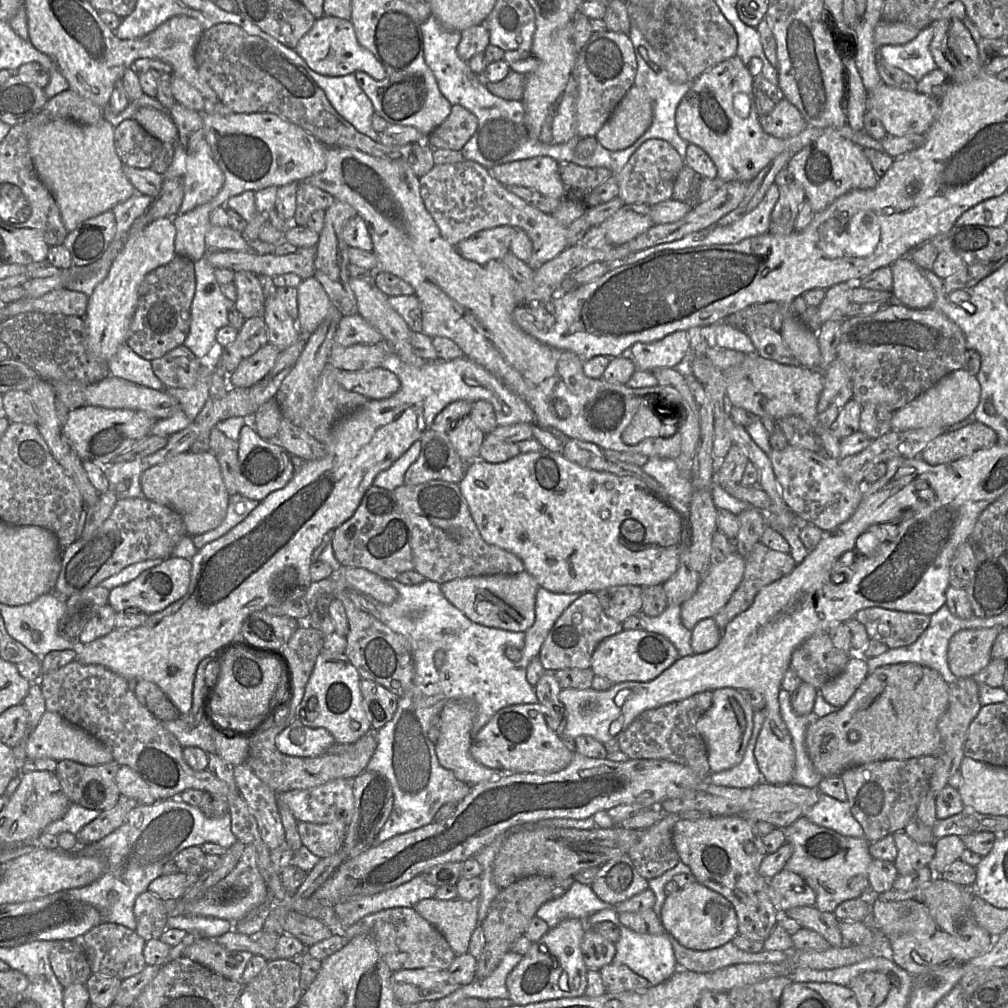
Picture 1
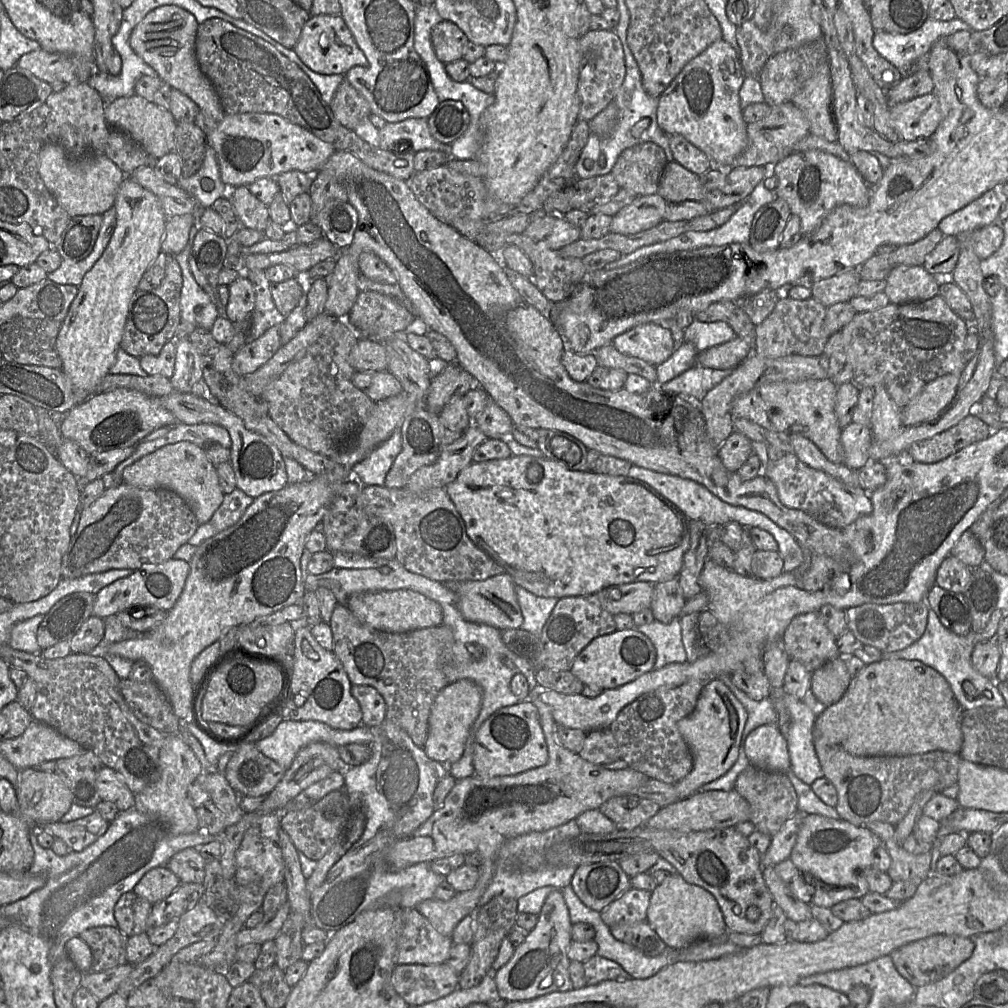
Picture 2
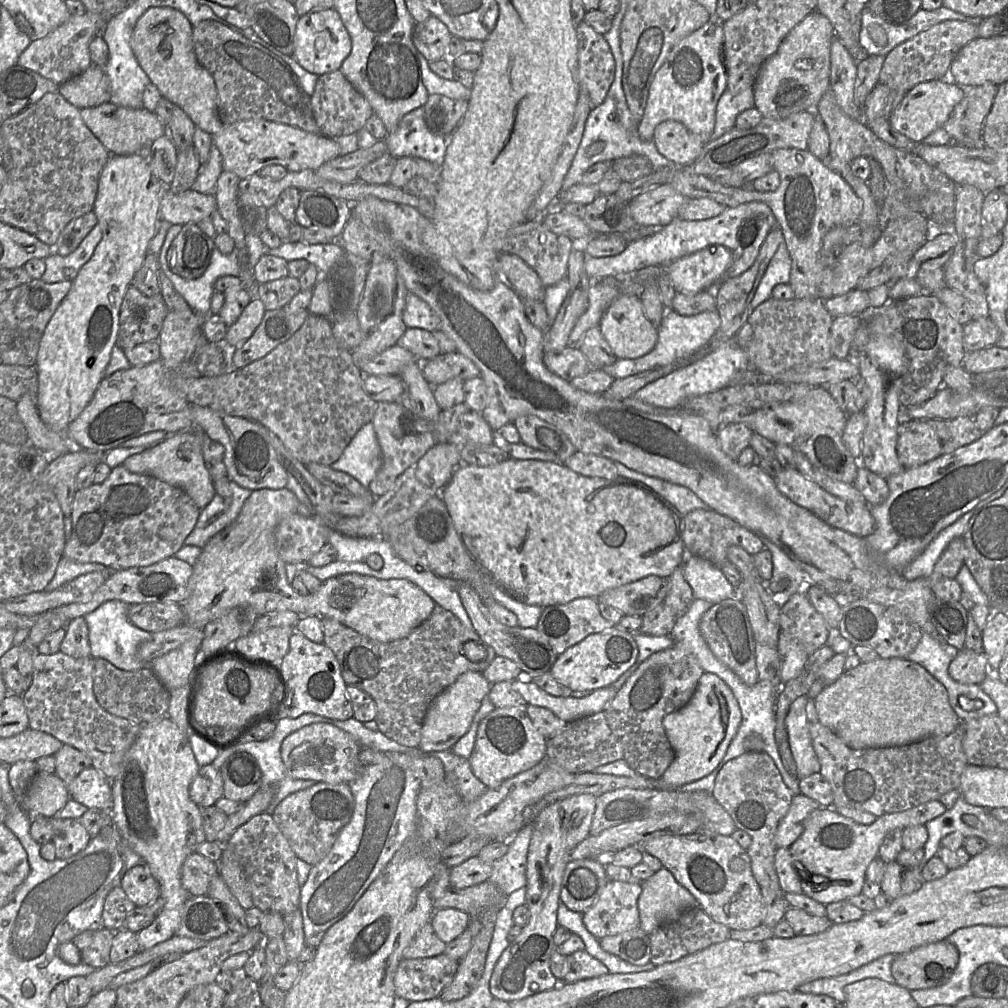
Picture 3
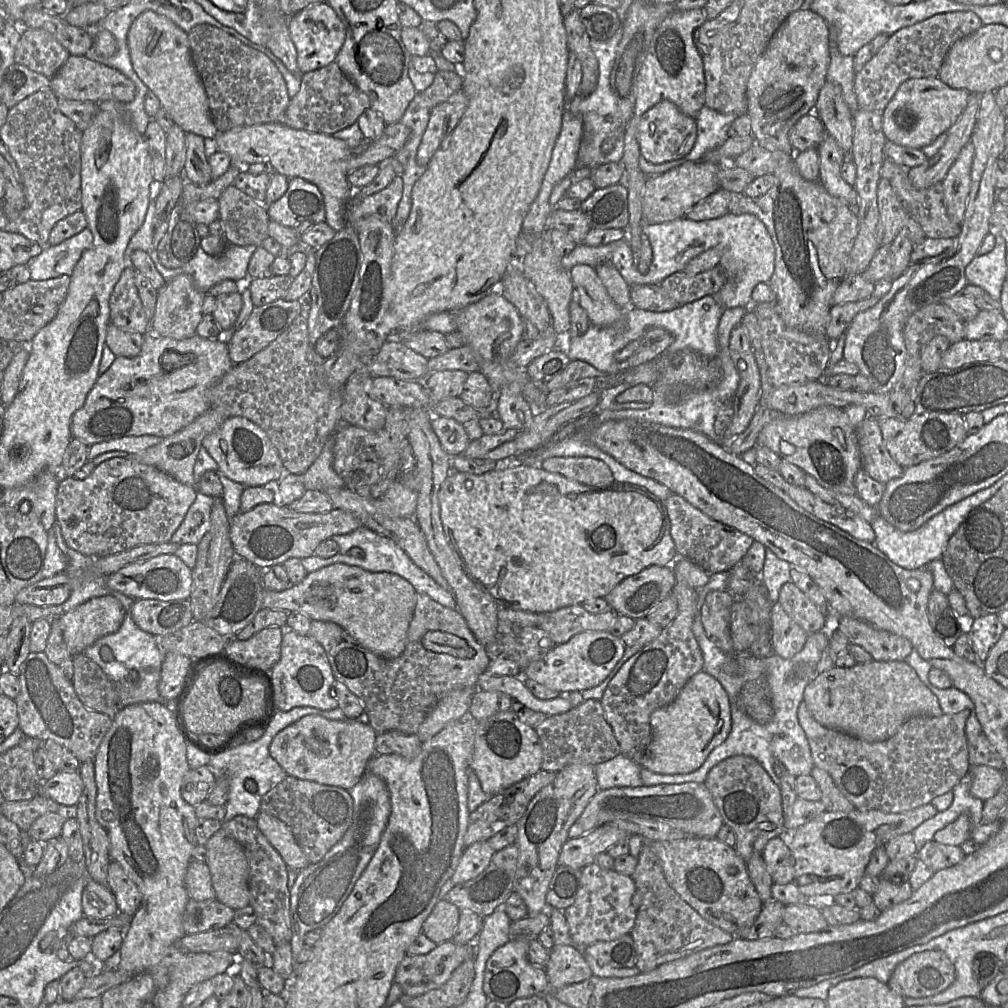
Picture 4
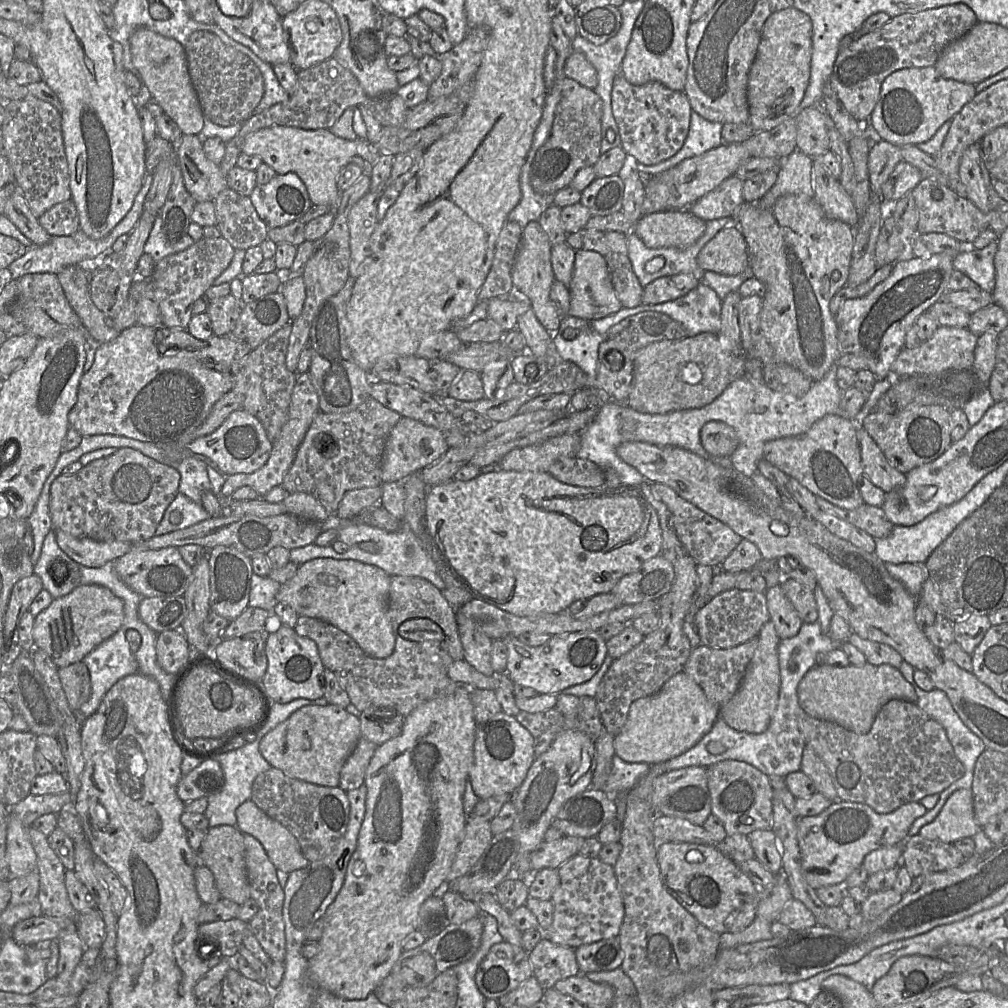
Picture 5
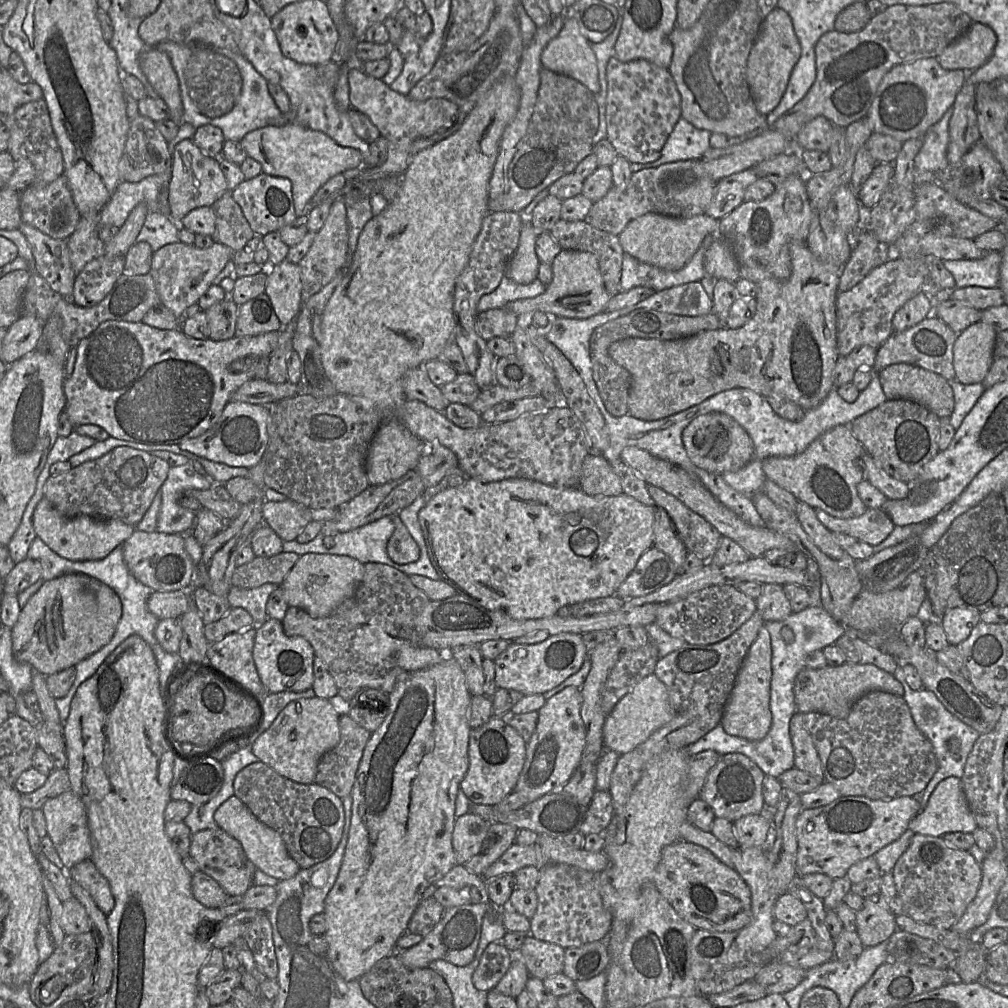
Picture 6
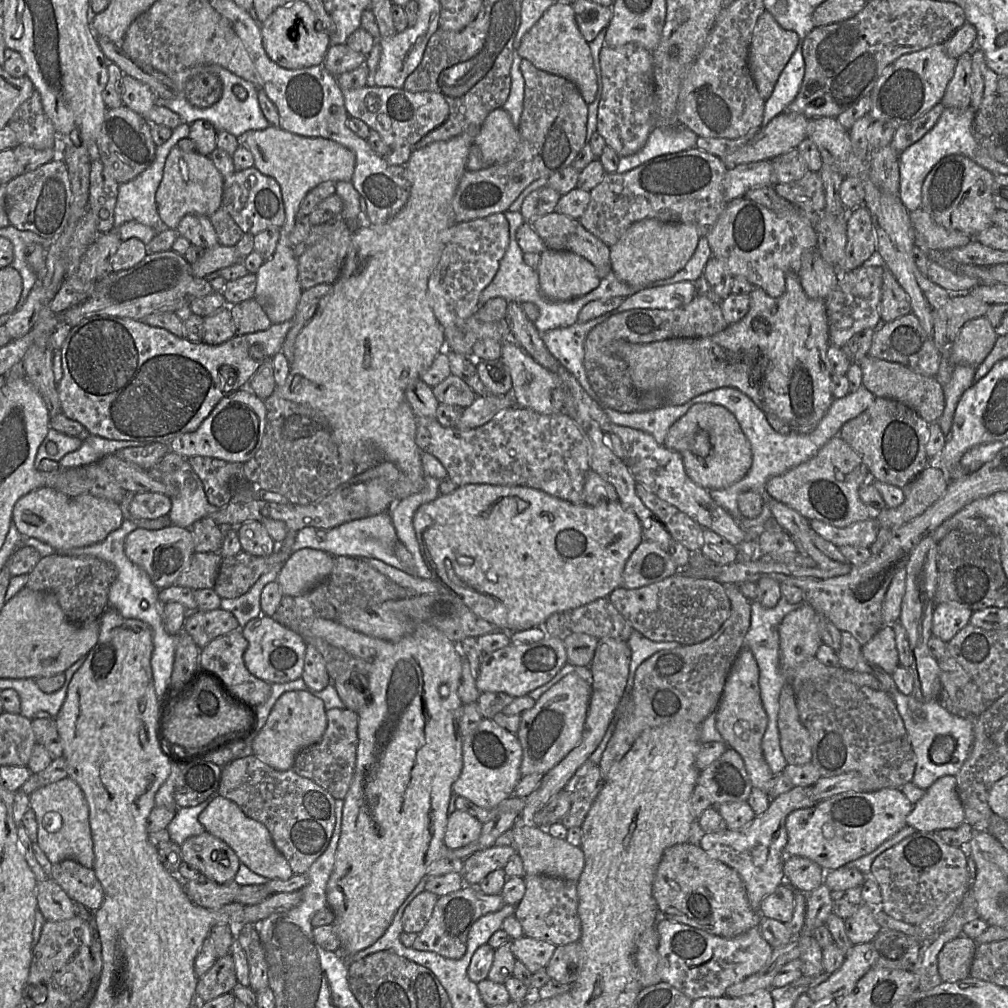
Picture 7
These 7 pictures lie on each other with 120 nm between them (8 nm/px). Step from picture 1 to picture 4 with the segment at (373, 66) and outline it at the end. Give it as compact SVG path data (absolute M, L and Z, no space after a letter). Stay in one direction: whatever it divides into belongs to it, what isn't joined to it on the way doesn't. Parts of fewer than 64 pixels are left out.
M326 2L309 6L288 18L288 28L300 73L311 72L334 62L346 36L344 23Z

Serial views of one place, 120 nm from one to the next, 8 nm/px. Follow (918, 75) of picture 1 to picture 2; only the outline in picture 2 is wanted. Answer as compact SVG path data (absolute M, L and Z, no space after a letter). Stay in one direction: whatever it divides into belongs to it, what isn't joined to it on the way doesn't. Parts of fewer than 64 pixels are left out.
M929 17L920 28L908 34L875 31L872 43L875 50L905 76L910 74L912 64L930 51L934 42L960 30L971 28L957 17L950 21Z

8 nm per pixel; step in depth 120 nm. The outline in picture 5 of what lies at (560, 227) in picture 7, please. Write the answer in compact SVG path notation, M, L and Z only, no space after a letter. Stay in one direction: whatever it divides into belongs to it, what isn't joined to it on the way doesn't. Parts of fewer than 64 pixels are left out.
M584 227L567 234L566 243L575 250L593 250L605 258L613 287L623 307L633 308L642 304L643 286L628 257L627 234Z

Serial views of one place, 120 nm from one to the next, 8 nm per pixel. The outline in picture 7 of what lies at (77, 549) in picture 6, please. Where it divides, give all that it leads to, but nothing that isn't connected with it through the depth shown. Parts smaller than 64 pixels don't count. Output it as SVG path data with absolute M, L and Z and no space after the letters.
M42 487L22 496L13 508L12 521L23 538L36 538L57 552L100 543L124 520L121 507L92 495L69 497L54 488Z

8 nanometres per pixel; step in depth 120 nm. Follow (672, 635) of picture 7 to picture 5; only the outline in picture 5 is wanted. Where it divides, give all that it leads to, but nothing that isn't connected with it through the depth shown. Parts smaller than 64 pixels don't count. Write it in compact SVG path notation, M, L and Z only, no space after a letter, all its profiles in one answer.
M732 588L710 598L695 614L694 624L701 645L727 649L758 637L762 626L770 620L765 592Z

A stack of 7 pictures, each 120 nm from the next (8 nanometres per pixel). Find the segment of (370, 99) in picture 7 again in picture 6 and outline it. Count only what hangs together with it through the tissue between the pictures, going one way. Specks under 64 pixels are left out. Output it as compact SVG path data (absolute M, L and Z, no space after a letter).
M348 69L348 83L351 108L365 114L387 140L388 145L387 159L383 164L374 167L358 166L361 171L357 178L359 182L384 180L388 176L402 177L411 158L411 143L440 129L447 129L454 124L457 117L457 106L451 101L443 98L411 100L392 90L382 79L368 76L361 69Z

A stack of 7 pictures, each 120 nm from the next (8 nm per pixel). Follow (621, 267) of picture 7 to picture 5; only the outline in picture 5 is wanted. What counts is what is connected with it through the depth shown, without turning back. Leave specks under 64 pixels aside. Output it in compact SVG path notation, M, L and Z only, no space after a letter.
M668 210L642 216L633 232L648 248L685 248L705 232L706 222L689 210Z

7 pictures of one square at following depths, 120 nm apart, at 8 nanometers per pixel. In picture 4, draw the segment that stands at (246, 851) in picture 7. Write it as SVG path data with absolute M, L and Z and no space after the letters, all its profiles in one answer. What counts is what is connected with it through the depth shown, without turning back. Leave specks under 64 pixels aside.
M263 811L257 814L255 820L260 831L289 868L302 870L310 864L292 831L284 822Z

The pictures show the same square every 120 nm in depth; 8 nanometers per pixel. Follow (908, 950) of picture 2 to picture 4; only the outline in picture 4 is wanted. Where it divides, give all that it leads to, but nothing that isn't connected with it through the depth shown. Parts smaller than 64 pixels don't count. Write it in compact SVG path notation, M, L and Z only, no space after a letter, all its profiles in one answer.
M937 950L914 953L893 971L887 985L907 998L933 996L946 990L956 978L956 969L948 956Z

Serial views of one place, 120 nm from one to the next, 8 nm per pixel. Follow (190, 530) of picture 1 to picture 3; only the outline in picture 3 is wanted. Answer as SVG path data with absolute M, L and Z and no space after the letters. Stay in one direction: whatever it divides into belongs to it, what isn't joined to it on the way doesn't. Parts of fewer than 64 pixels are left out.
M195 431L176 432L157 446L126 459L122 465L135 474L149 475L185 491L201 510L216 495L214 482L207 470L201 446L201 437Z

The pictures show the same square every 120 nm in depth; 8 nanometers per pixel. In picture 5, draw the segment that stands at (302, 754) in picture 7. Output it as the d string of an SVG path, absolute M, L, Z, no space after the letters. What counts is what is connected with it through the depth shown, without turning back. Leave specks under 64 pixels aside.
M361 737L345 761L339 779L339 788L345 792L359 788L364 783L365 772L377 745Z

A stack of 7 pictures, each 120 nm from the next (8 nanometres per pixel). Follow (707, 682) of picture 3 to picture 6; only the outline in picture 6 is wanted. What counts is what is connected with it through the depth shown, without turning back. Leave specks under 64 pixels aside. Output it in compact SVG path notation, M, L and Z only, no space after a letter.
M651 674L639 681L633 689L623 696L612 712L606 716L603 726L604 746L622 755L644 743L671 718L666 686Z

